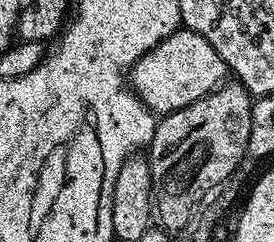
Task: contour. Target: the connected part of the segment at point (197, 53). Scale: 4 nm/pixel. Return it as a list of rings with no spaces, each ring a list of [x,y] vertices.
[[[187,29],[175,31],[154,49],[150,49],[130,68],[130,86],[157,117],[186,109],[202,97],[216,90],[229,78],[228,66],[218,57],[214,45],[198,33]]]

